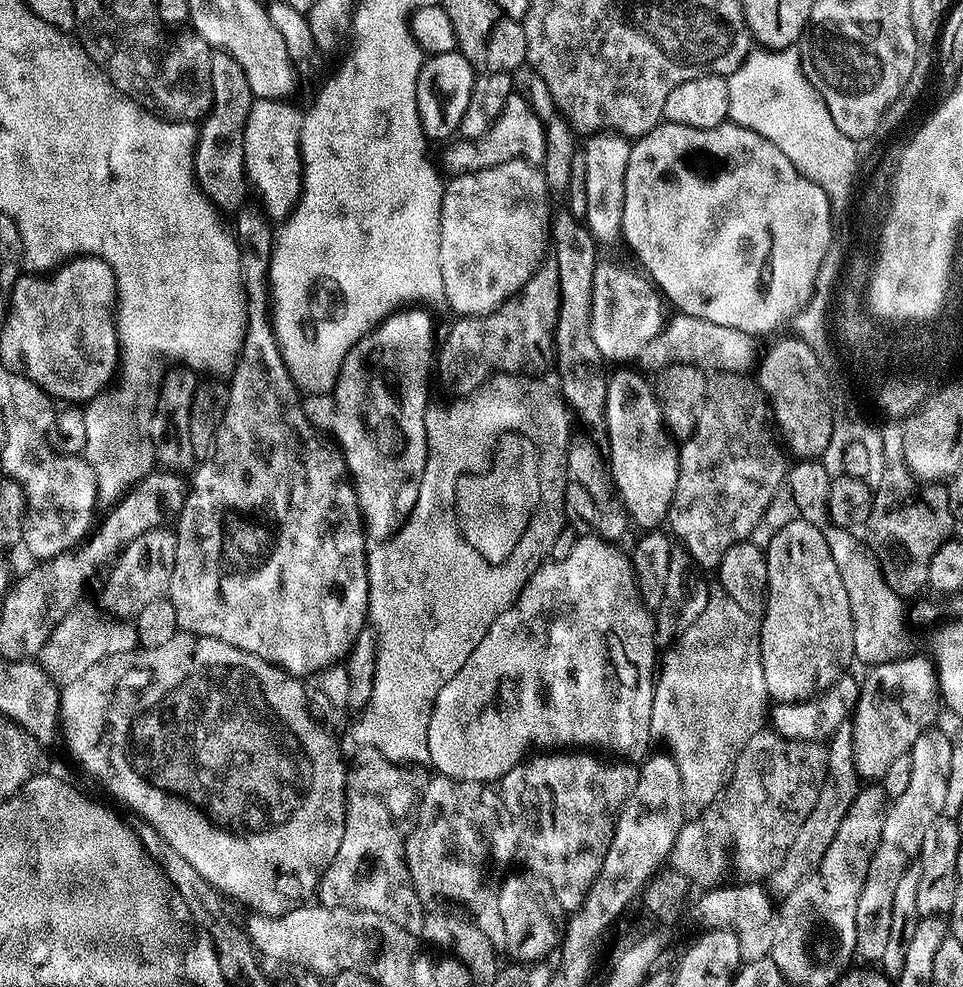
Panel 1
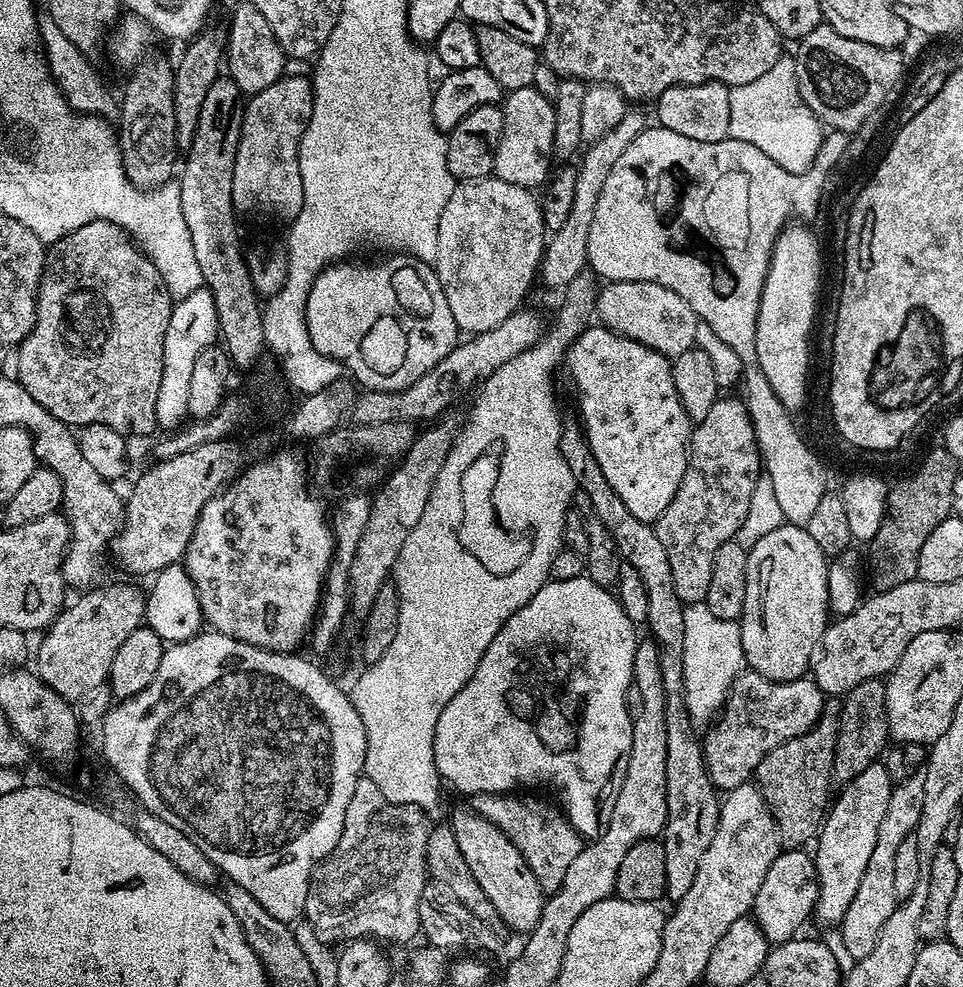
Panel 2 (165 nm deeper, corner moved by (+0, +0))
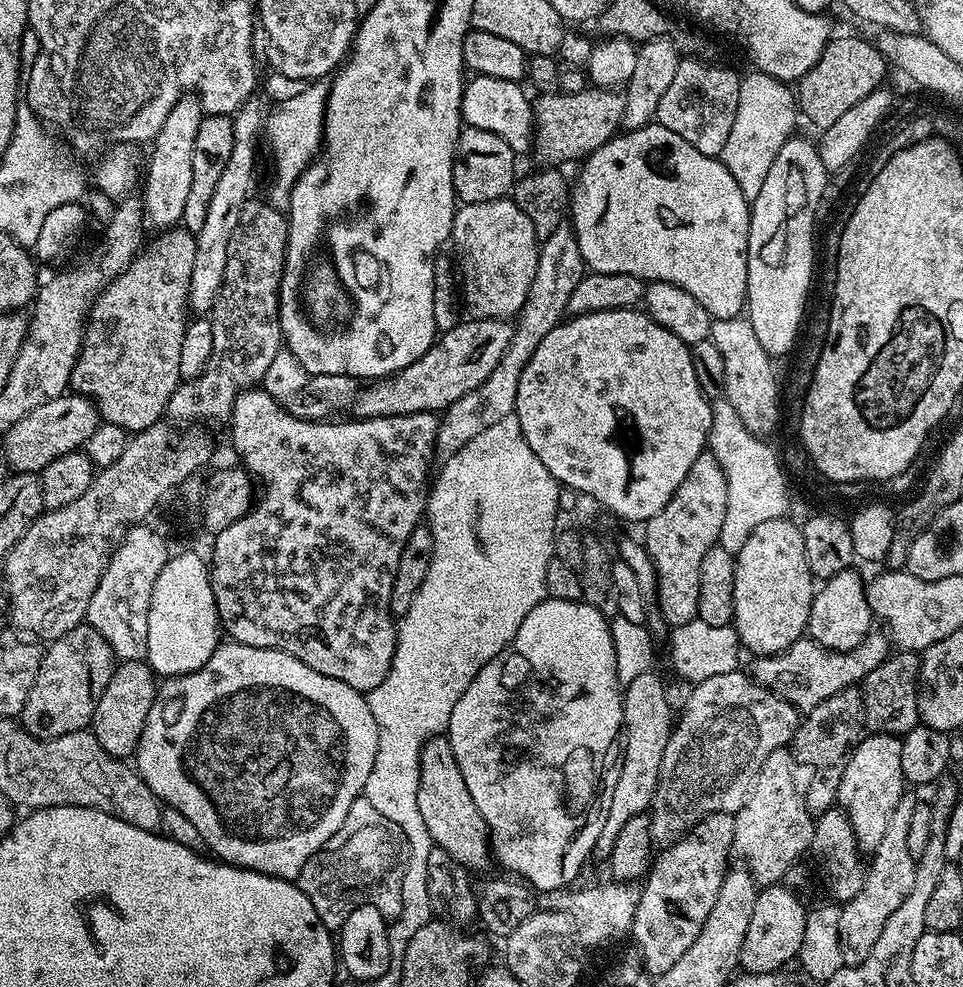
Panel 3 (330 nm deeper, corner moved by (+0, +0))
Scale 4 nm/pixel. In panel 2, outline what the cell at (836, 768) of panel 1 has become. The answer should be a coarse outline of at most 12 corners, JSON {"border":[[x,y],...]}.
{"border":[[884,680],[840,700],[832,779],[843,786],[889,747]]}

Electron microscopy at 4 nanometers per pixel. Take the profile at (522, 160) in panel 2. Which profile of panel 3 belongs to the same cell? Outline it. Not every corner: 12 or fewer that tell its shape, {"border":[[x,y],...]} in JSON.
{"border":[[586,86],[534,100],[544,166],[583,161],[621,131],[624,97]]}

